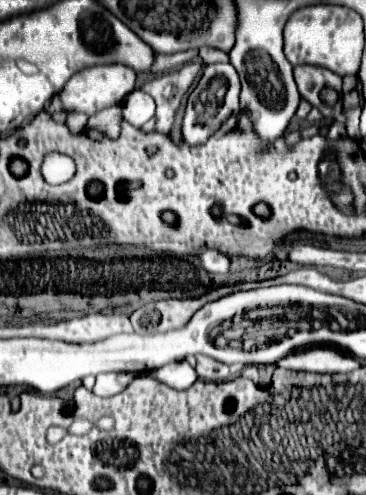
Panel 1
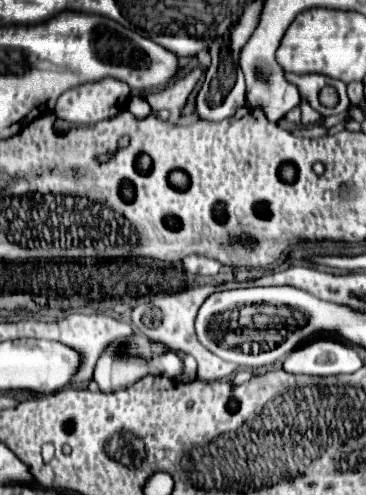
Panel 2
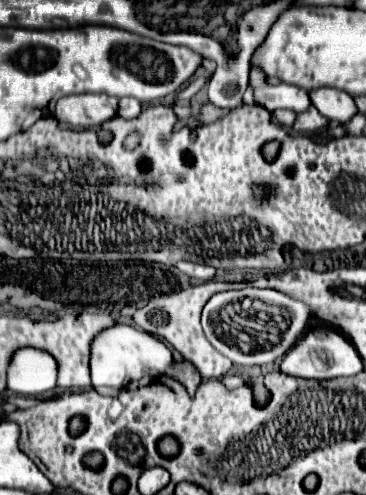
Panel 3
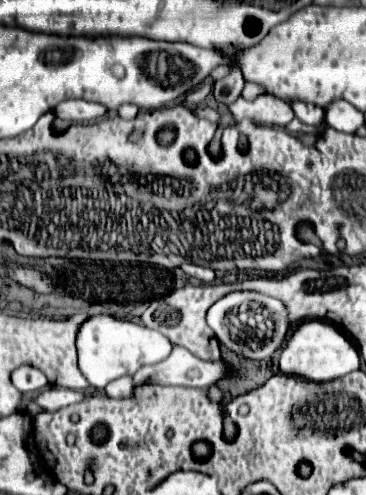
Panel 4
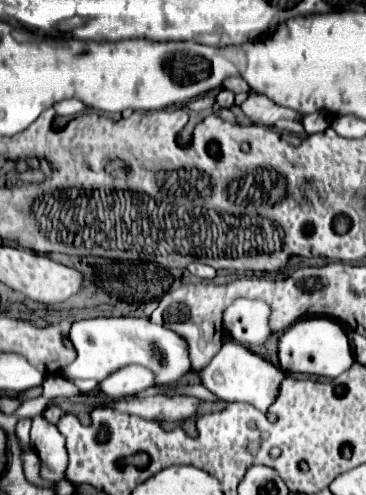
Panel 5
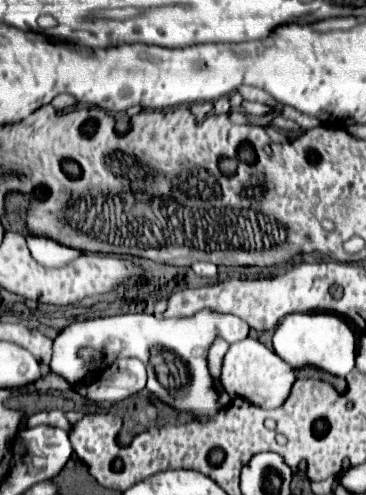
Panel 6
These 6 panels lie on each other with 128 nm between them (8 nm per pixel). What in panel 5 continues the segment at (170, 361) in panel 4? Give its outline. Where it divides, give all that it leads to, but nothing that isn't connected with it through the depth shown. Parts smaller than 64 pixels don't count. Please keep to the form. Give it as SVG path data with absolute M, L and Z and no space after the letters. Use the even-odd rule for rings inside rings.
M226 342L222 350L210 360L204 370L198 370L200 384L208 388L214 396L218 396L224 402L248 402L256 406L258 410L266 410L268 404L276 400L280 382L284 380L284 372L270 364L268 360L252 354L246 350L242 344L236 342ZM126 366L126 368L114 372L112 376L108 376L100 384L100 390L104 390L108 396L114 396L114 398L126 398L126 396L134 396L142 390L148 390L154 384L156 384L156 376L152 376L152 372L148 368Z

